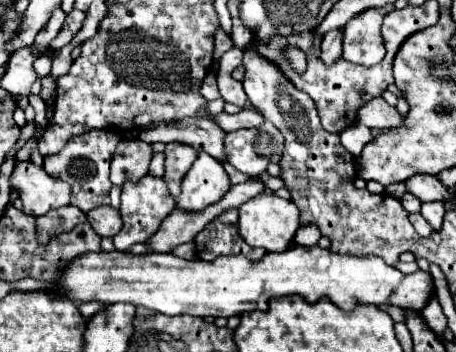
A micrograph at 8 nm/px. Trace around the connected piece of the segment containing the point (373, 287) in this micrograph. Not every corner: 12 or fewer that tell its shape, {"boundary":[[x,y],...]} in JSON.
{"boundary":[[294,246],[258,262],[86,252],[52,298],[234,316],[268,298],[420,312],[428,272]]}

